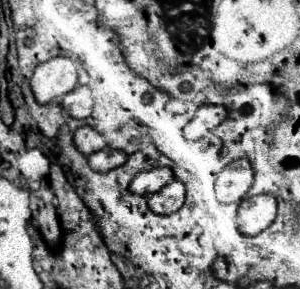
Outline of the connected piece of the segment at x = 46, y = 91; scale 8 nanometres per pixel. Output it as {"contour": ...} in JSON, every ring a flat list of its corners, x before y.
{"contour":[[55,57,39,63,33,77,31,89,37,103,51,103,57,97,73,91,77,87,77,69,69,57]]}

